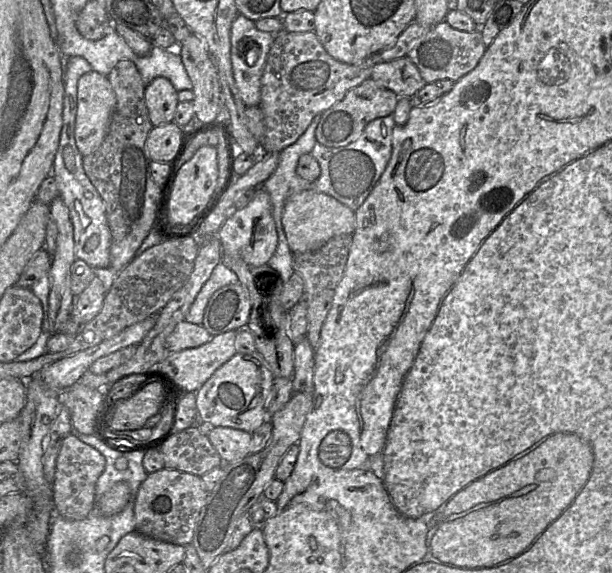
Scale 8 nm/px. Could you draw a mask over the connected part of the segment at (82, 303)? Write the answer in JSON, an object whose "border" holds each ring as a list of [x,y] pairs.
{"border":[[[94,275],[87,288],[78,296],[74,296],[70,318],[79,325],[86,325],[101,311],[105,296],[102,281]]]}

